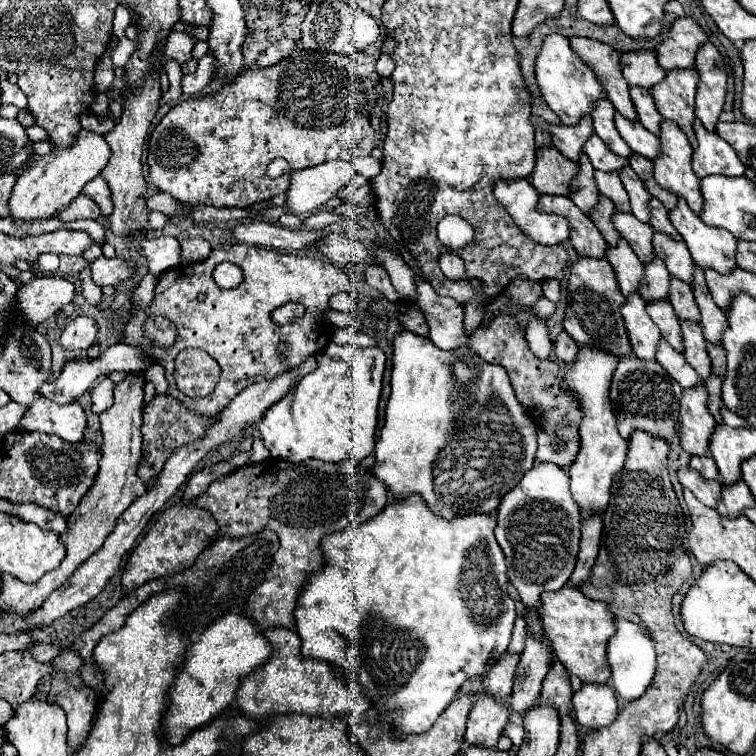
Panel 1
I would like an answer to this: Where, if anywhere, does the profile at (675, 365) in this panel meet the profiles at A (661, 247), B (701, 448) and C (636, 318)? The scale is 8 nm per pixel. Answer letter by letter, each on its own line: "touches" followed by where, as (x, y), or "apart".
A: apart
B: touches (693, 387)
C: touches (656, 348)

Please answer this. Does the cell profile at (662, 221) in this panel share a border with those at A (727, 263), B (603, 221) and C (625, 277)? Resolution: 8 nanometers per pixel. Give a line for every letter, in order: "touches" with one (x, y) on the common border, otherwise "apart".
A: touches (674, 226)
B: apart
C: apart

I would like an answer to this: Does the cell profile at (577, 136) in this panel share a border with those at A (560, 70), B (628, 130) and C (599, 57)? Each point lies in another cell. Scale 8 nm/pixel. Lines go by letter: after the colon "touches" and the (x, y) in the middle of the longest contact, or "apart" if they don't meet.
A: touches (577, 123)
B: apart
C: apart

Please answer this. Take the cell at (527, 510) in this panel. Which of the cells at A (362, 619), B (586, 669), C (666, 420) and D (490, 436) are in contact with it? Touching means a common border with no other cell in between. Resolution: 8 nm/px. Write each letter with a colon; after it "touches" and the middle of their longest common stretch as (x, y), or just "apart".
A: touches (502, 551)
B: touches (546, 592)
C: apart
D: touches (515, 485)

